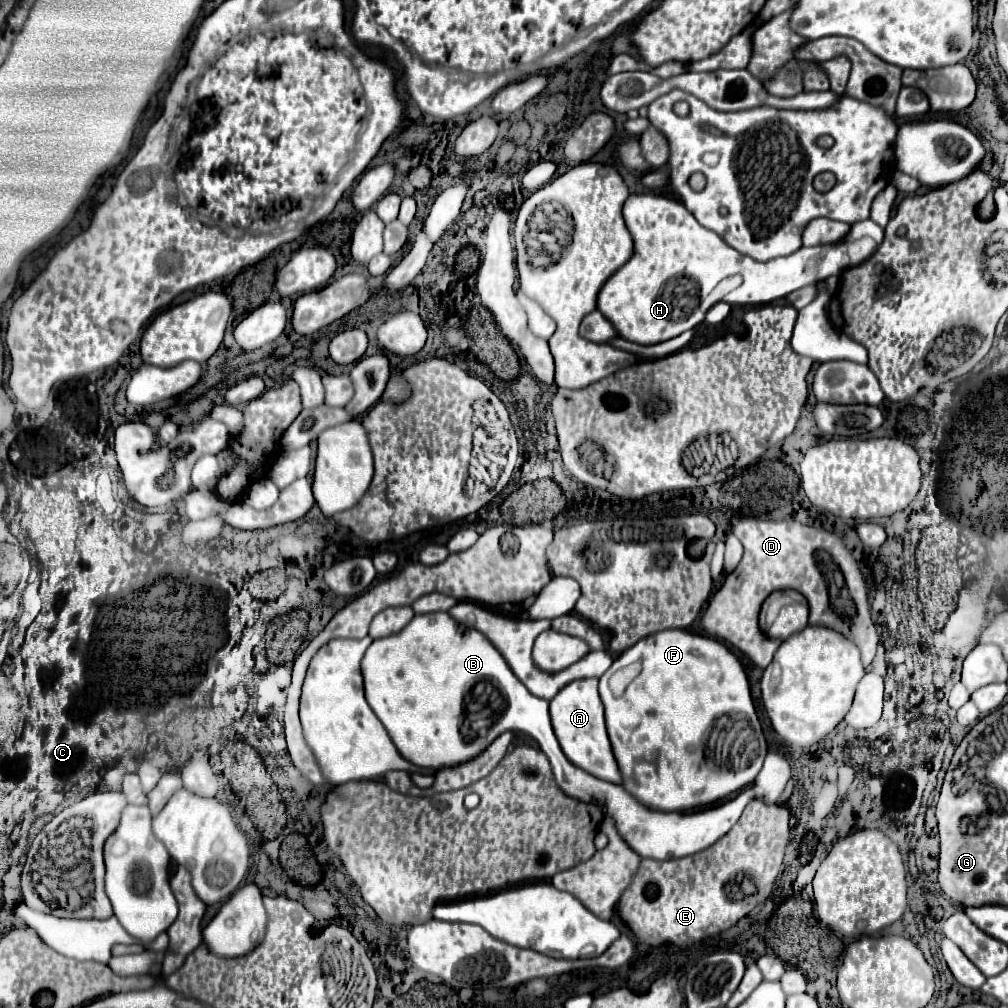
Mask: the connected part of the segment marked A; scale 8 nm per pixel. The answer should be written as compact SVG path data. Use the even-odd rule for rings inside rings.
M579 679L563 687L549 703L551 723L553 723L553 731L559 739L563 753L573 765L581 767L593 777L599 777L611 783L621 783L621 775L619 775L617 763L613 761L611 743L605 731L603 703L601 703L597 685L599 685L599 679Z

